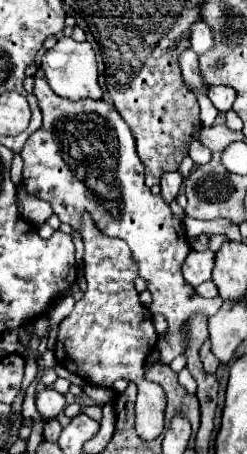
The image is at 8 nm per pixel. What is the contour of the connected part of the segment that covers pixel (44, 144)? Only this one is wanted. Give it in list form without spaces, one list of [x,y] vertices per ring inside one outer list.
[[[38,68],[34,76],[34,96],[44,114],[42,126],[26,140],[20,156],[24,160],[22,186],[28,194],[52,204],[60,222],[82,232],[82,214],[88,212],[96,228],[112,238],[124,240],[138,264],[140,276],[148,282],[152,294],[150,312],[164,314],[168,322],[166,342],[158,342],[160,360],[170,364],[174,356],[186,352],[184,324],[192,314],[212,316],[222,306],[222,298],[202,298],[182,280],[182,260],[192,250],[182,222],[170,212],[170,206],[144,184],[144,166],[138,160],[136,144],[128,124],[118,116],[112,104],[104,100],[82,100],[70,104],[54,96],[48,80]]]

